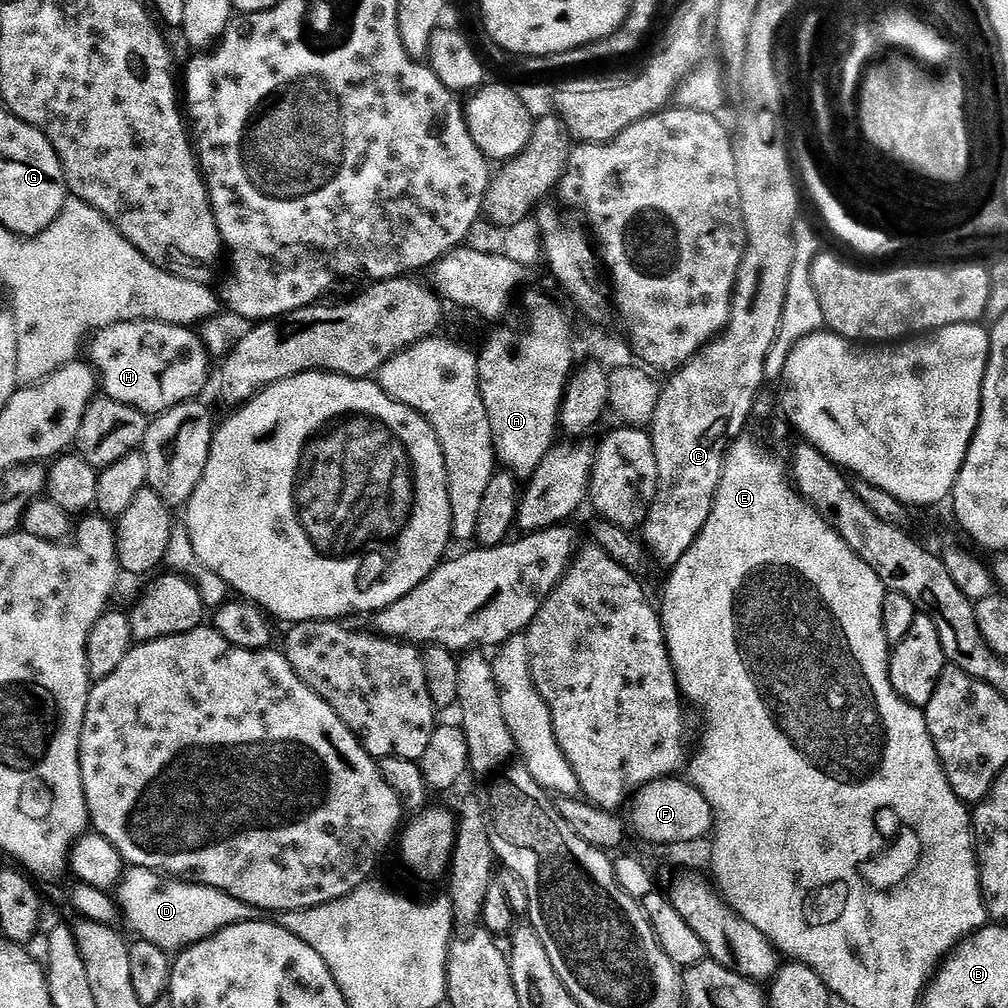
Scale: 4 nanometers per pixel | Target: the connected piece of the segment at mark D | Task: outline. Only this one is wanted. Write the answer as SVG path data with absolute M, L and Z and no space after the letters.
M135 866L129 867L125 873L118 889L118 904L123 915L124 912L128 915L139 939L152 940L154 946L165 950L186 949L229 928L231 924L258 920L262 916L260 909L243 904L228 892L205 884L193 884L187 878L173 878L154 868Z

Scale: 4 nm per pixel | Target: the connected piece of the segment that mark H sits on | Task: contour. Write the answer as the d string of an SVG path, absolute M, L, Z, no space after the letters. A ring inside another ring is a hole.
M156 320L118 323L98 332L93 342L89 359L98 371L103 393L144 415L157 416L180 404L191 403L201 397L199 395L208 384L212 358L207 344L197 331L185 325L158 323Z

